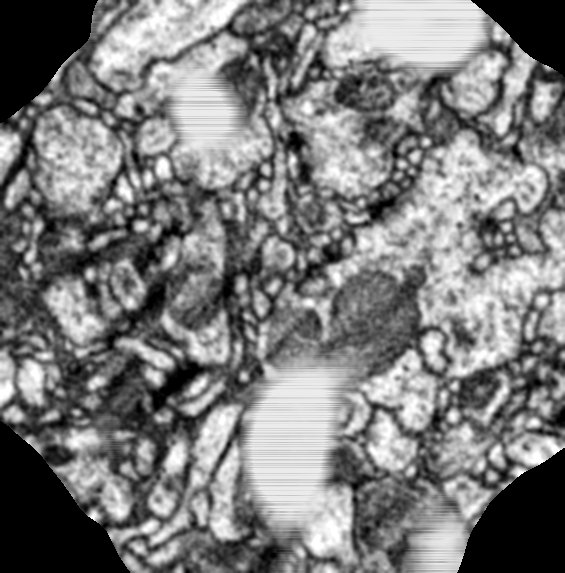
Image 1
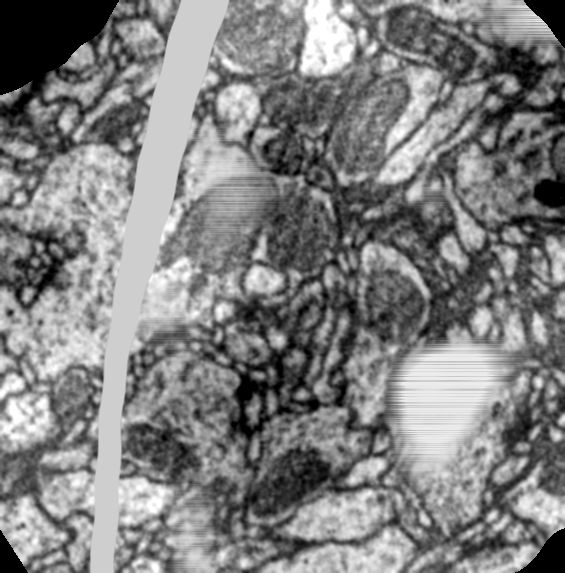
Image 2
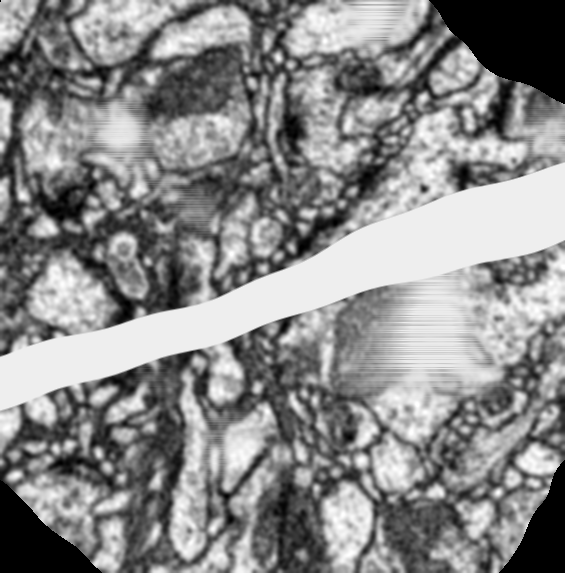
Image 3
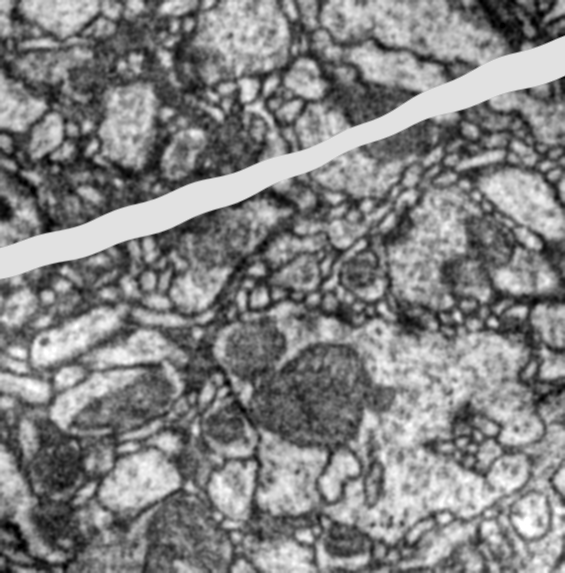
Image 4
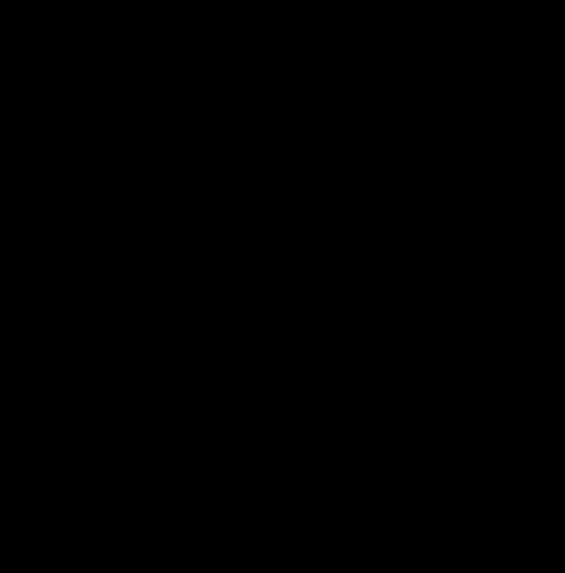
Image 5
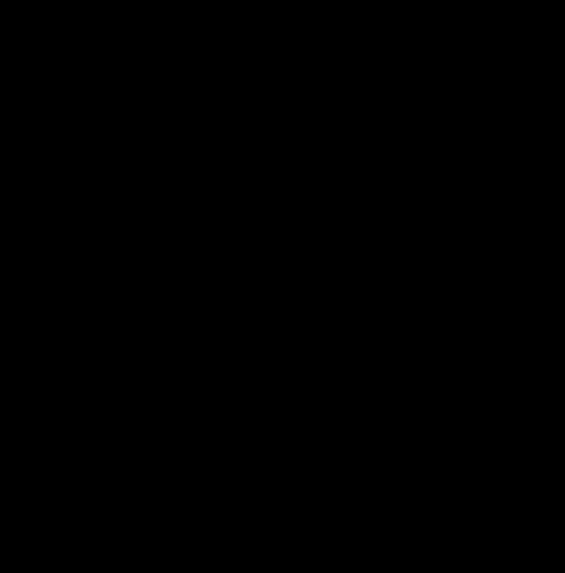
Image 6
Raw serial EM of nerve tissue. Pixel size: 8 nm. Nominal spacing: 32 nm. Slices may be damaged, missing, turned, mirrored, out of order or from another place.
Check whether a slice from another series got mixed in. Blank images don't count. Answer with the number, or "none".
none

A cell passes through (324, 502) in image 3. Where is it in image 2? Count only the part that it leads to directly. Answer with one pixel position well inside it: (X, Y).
(328, 45)

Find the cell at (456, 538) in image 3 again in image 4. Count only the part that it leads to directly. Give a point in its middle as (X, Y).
(169, 561)

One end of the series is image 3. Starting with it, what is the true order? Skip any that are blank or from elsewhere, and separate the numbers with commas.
3, 4, 1, 2

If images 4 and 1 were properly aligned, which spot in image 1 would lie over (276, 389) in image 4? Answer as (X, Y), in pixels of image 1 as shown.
(338, 348)

